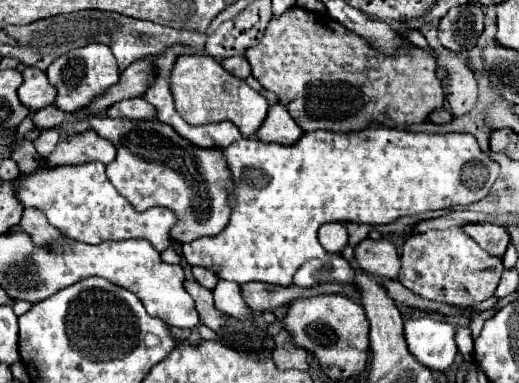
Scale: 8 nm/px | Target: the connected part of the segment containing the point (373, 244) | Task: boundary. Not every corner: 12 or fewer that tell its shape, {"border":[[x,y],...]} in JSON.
{"border":[[365,238],[355,262],[375,278],[397,278],[401,258],[389,240]]}

